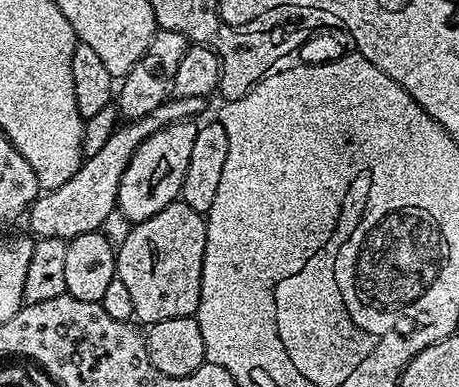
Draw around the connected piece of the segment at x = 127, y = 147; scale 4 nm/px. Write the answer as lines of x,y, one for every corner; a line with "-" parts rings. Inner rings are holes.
174,95
160,103
154,111
150,111
143,118
127,120
119,124
114,134
108,139
108,143
104,143
104,147
100,147
96,155
85,158
81,167
76,171
76,175
68,179
68,183
60,183
60,187
45,190
32,202
28,210
31,229
29,232
38,239
43,237
69,239
76,235
99,232
103,228
102,224
110,216
115,216
118,208
120,179
132,155
136,155
140,143
144,143
144,139
156,135
156,131
172,123
197,118
196,115
201,111
202,105
204,105
203,98
184,98

